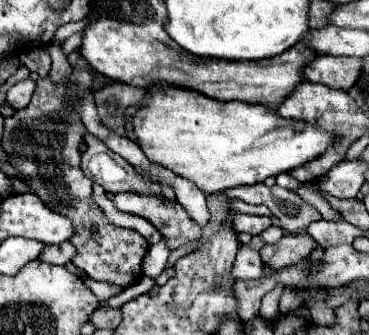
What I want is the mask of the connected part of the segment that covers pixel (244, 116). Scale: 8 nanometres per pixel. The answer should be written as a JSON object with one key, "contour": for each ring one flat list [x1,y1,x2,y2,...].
{"contour":[[161,84,161,88,149,88,149,100,145,100,141,108,135,108,133,116,127,116,127,138,137,142,151,162,185,176,207,194,241,184,259,184,269,176,279,176,293,168,305,166,309,160,315,160,339,140,335,134,311,126,309,122,281,118,273,108,267,106,219,102,187,88,169,88,169,84]]}

